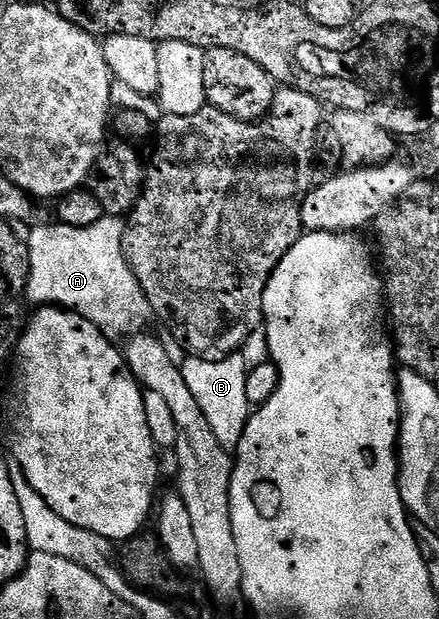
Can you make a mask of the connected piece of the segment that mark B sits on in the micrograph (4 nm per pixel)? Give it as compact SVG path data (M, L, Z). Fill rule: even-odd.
M229 353L224 357L189 357L186 363L180 364L183 381L187 381L187 389L195 393L195 401L199 401L199 409L203 409L203 417L215 429L215 437L226 449L236 449L245 432L245 426L251 414L251 404L247 401L247 377L243 357L239 353Z

